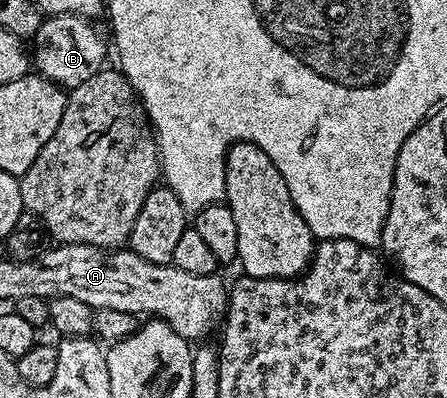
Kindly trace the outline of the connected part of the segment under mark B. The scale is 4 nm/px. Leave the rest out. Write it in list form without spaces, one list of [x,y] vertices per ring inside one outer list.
[[[47,16],[33,41],[34,71],[67,90],[81,86],[81,82],[89,82],[93,74],[103,71],[103,59],[107,56],[107,48],[109,52],[109,44],[103,41],[102,34],[91,24],[94,23],[85,16]]]

